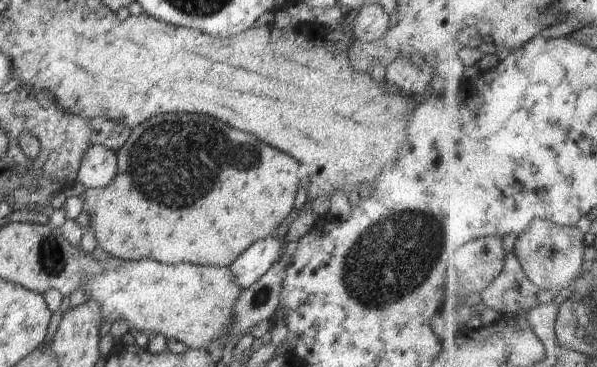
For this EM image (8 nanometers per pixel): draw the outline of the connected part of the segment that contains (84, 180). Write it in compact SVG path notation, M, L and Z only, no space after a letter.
M91 146L85 154L83 154L83 160L81 160L80 168L77 173L76 183L82 184L85 189L99 189L107 188L117 174L118 159L115 152L103 148L103 146Z

